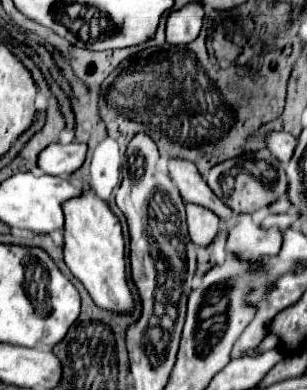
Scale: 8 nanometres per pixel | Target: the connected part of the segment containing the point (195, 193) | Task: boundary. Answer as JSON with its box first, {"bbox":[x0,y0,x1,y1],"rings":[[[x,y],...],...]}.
{"bbox":[169,159,233,221],"rings":[[[171,159],[169,173],[171,173],[171,179],[175,181],[175,185],[179,187],[183,201],[203,205],[203,207],[211,209],[221,221],[229,221],[233,211],[229,207],[225,207],[225,203],[221,203],[221,199],[217,199],[217,195],[213,195],[211,187],[207,187],[205,179],[199,175],[195,163],[183,161],[183,159]]]}

